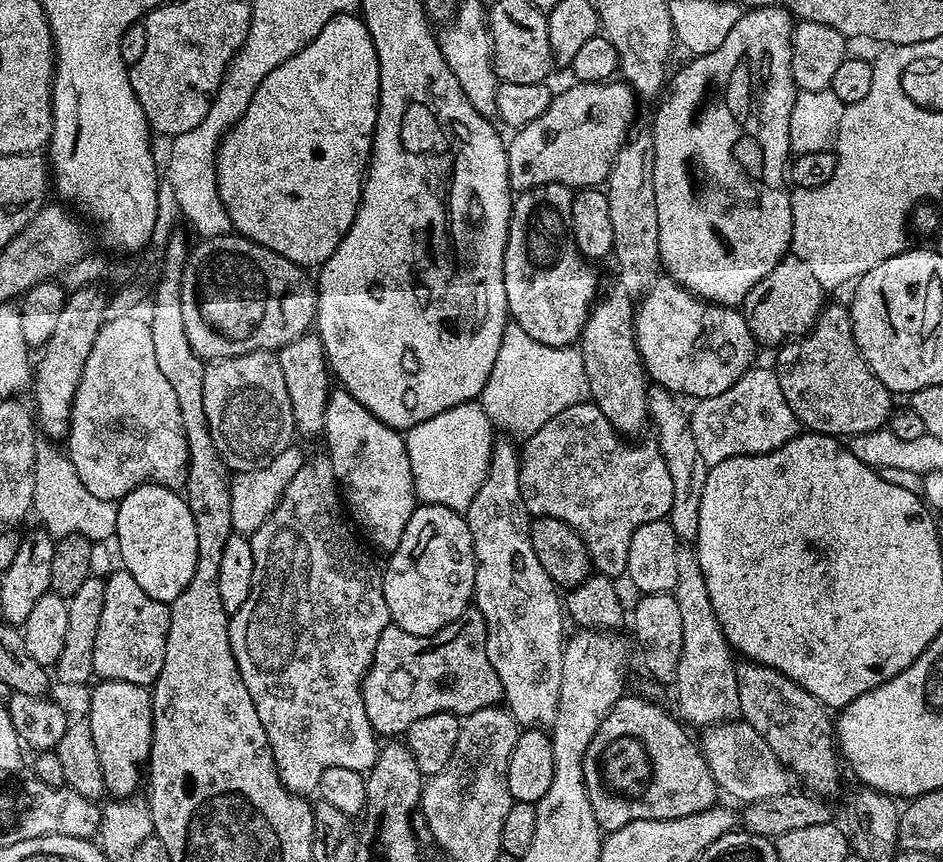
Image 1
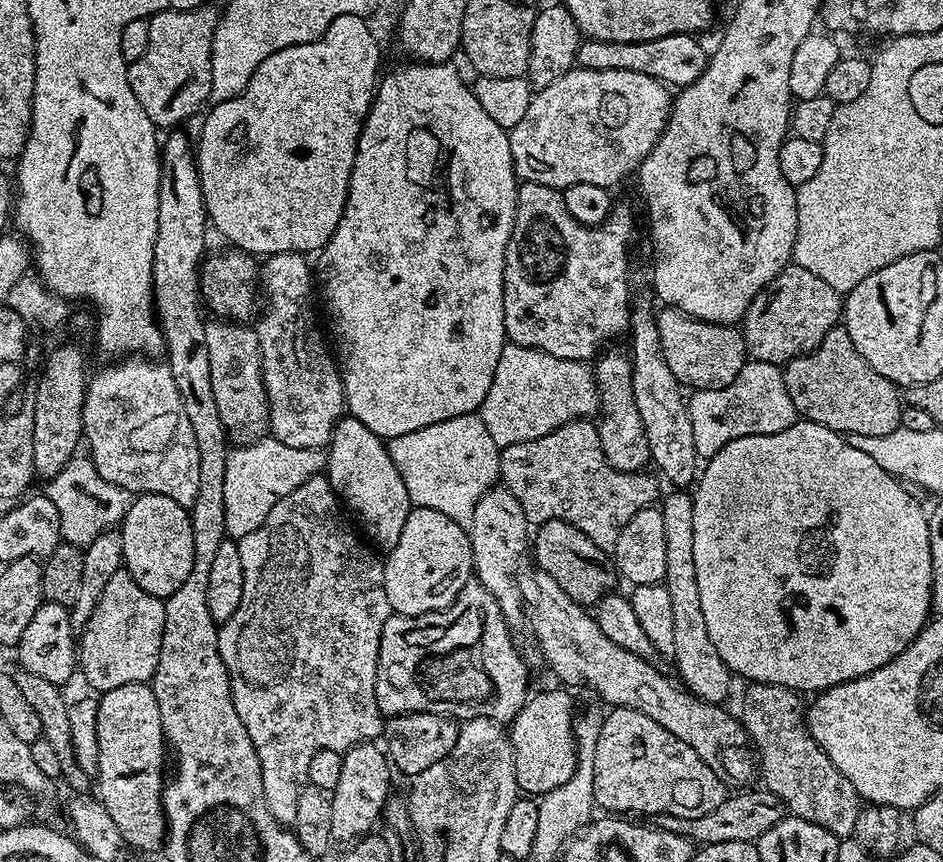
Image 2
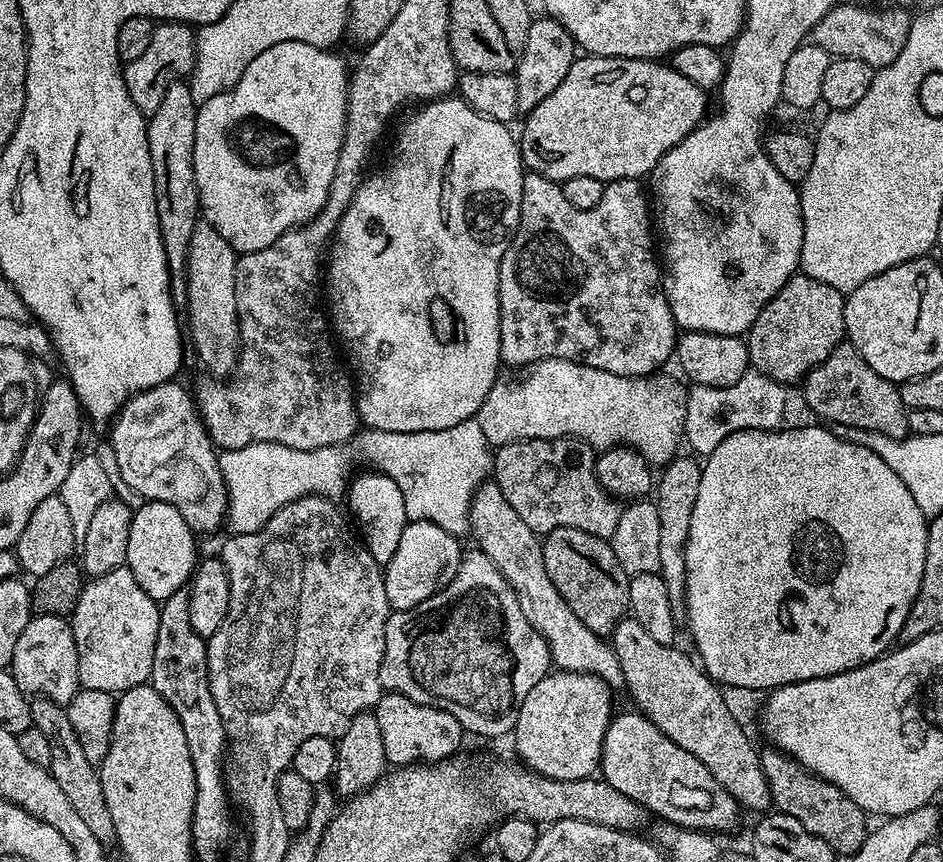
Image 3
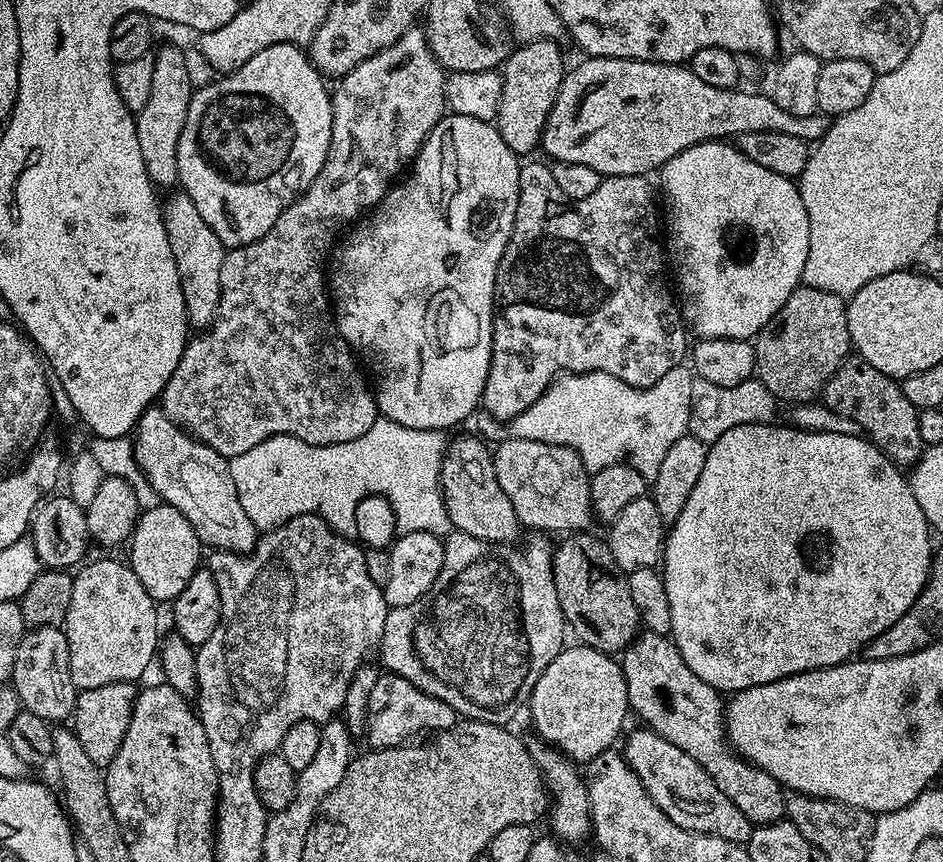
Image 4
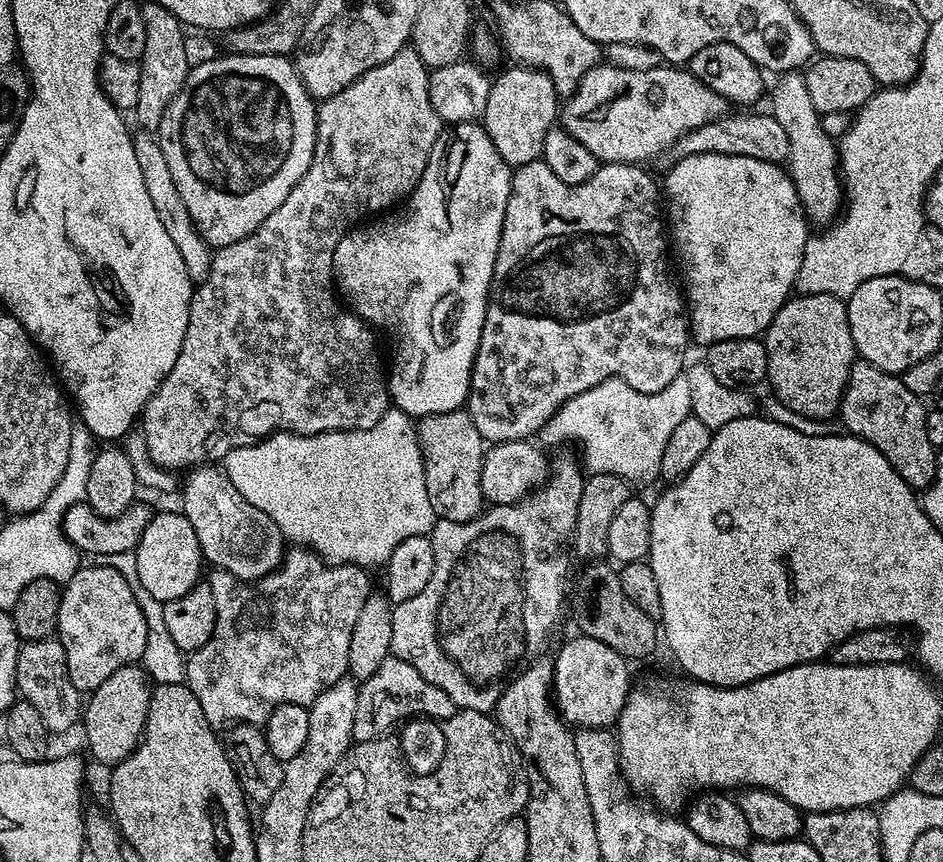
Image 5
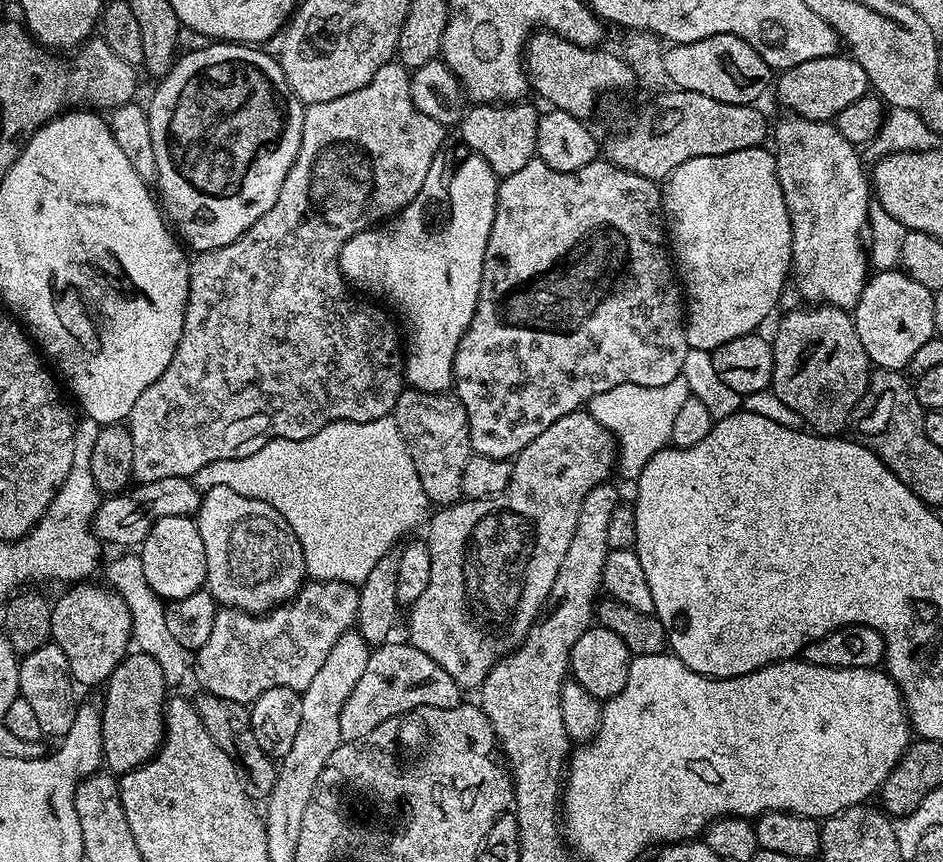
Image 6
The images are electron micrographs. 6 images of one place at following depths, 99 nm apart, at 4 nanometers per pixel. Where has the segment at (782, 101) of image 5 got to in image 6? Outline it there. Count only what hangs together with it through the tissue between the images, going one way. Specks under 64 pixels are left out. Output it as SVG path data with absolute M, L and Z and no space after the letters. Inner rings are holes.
M795 114L785 117L774 124L774 155L778 182L792 223L791 275L794 287L809 305L832 304L835 308L855 309L870 275L870 257L866 251L870 182L865 168L863 170L860 166L857 145L846 142L835 123L807 120Z

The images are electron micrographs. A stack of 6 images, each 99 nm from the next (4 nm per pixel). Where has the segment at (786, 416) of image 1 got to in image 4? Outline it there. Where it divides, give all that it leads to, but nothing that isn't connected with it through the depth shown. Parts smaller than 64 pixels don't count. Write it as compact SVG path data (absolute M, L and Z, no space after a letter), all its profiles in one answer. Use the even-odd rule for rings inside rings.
M695 377L691 384L689 435L711 444L734 426L771 423L775 419L776 407L778 407L776 396L770 394L770 390L766 389L758 378L726 388Z

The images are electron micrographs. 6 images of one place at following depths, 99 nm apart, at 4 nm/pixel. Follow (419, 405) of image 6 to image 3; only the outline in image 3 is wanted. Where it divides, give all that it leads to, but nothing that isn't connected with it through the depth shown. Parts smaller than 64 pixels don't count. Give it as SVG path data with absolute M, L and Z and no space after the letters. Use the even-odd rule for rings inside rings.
M485 482L476 489L470 506L470 536L480 543L477 544L479 551L492 559L515 590L522 614L526 614L530 624L547 642L553 665L565 672L594 674L605 680L609 688L619 689L624 682L622 666L611 643L603 636L596 636L594 630L587 628L578 614L566 606L566 598L558 594L554 582L550 582L550 574L546 574L541 537L518 518L518 510L506 502L506 494L502 494L495 482Z

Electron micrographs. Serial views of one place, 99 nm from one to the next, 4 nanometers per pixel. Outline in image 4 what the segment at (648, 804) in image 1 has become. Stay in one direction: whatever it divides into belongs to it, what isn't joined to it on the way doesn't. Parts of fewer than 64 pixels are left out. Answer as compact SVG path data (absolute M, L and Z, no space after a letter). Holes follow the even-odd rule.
M640 726L637 732L629 731L623 741L622 755L626 763L638 774L638 782L650 794L650 798L682 830L690 830L698 834L706 834L714 838L722 838L726 842L747 845L754 825L710 778L710 774L690 754L678 750L674 742L666 742L657 732L647 726Z

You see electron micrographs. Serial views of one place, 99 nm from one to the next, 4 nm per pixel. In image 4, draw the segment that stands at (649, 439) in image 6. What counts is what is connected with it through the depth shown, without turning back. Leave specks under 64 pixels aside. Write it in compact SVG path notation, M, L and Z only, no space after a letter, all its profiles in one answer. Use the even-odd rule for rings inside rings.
M681 366L670 370L663 378L658 378L654 386L635 388L614 374L605 372L570 372L561 374L552 381L552 385L518 418L507 421L507 435L511 438L530 438L534 442L550 442L572 448L582 458L589 474L598 470L606 470L606 466L628 464L642 478L654 482L658 478L658 469L670 451L670 446L678 442L678 438L689 435L688 423L691 412L691 384L693 373Z

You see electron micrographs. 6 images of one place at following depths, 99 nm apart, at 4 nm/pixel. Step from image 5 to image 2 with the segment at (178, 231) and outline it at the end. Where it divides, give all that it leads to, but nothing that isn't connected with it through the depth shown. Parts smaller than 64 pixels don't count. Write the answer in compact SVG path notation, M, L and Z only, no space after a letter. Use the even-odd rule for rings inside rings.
M212 318L204 325L206 351L210 353L210 386L214 386L214 403L222 417L222 426L233 445L253 444L269 435L268 395L260 365L260 347L256 329L227 318Z

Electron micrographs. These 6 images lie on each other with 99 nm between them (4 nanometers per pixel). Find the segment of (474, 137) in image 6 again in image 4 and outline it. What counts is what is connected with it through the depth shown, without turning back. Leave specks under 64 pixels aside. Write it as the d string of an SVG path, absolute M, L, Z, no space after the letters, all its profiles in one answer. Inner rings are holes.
M529 40L513 47L502 65L502 102L498 106L495 125L502 134L502 142L518 158L541 147L540 139L546 118L556 101L560 84L564 80L566 63L561 45L554 40Z

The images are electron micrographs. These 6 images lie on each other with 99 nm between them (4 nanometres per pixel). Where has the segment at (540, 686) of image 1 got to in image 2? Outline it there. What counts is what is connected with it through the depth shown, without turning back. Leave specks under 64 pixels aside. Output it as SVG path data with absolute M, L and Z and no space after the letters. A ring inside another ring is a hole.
M494 486L478 502L474 509L474 518L470 525L472 537L472 567L475 579L498 602L502 614L510 622L523 617L526 612L522 603L522 584L516 575L524 564L524 559L530 556L530 525L522 506L518 506L518 498L510 494L503 486Z

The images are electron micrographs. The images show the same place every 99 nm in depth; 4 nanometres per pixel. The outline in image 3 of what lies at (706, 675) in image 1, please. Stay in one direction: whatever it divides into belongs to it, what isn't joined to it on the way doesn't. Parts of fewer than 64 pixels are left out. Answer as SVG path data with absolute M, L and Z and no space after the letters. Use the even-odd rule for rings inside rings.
M677 455L663 465L661 474L654 484L654 503L658 510L658 526L660 526L660 576L666 582L666 590L670 590L670 606L674 610L674 618L680 622L685 619L686 609L686 538L690 538L690 518L694 514L694 502L698 502L698 482L702 482L701 461L695 455Z

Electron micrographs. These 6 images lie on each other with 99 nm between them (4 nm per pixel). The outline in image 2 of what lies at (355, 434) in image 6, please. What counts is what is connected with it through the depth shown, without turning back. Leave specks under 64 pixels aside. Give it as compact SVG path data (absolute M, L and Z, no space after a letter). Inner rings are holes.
M476 414L434 422L434 426L396 436L387 441L387 445L394 466L398 466L398 474L402 474L402 482L406 482L412 505L438 510L438 514L446 514L446 518L454 518L454 522L465 526L471 525L474 509L481 498L500 480L500 448ZM275 438L233 447L226 458L226 480L222 482L222 494L226 494L227 535L239 538L254 534L254 530L266 522L266 514L270 514L286 494L302 486L311 476L321 475L325 468L326 456L319 448L286 446L286 442L278 442Z

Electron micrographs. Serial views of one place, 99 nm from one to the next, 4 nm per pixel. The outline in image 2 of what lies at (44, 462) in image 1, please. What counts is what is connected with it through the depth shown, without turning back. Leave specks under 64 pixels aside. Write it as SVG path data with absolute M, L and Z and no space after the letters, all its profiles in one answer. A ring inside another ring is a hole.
M74 458L58 474L47 481L46 494L54 502L60 519L60 538L65 544L72 544L81 550L90 546L98 534L115 529L128 513L129 493L114 482L106 482L102 474L92 465L91 459Z

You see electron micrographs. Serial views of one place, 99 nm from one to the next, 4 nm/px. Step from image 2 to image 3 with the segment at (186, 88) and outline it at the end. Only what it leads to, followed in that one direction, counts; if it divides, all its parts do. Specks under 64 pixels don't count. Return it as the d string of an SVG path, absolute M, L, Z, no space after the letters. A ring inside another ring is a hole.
M160 22L156 24L154 38L150 38L147 50L140 57L127 61L122 75L130 98L134 98L134 106L138 106L142 113L151 114L158 110L168 87L177 78L187 77L195 66L196 38L193 29L183 22Z

